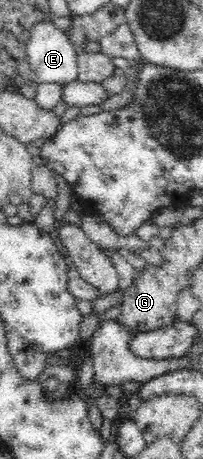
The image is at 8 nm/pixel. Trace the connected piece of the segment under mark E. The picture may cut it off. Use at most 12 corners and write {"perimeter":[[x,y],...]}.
{"perimeter":[[50,16],[24,49],[38,83],[78,80],[79,50]]}

